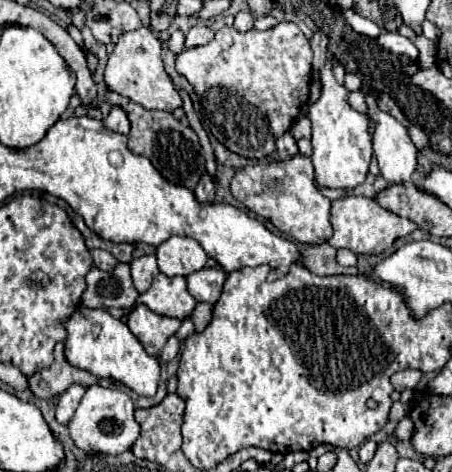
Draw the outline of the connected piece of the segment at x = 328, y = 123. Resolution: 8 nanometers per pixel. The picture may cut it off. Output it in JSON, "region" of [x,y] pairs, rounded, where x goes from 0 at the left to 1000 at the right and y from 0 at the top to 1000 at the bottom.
{"region":[[[719,133],[710,150],[715,193],[710,206],[684,227],[684,252],[692,261],[692,354],[697,379],[710,396],[781,400],[808,383],[816,367],[816,341],[825,328],[821,290],[812,282],[812,252],[803,239],[785,239],[768,222],[768,189],[746,180],[732,133]]]}

